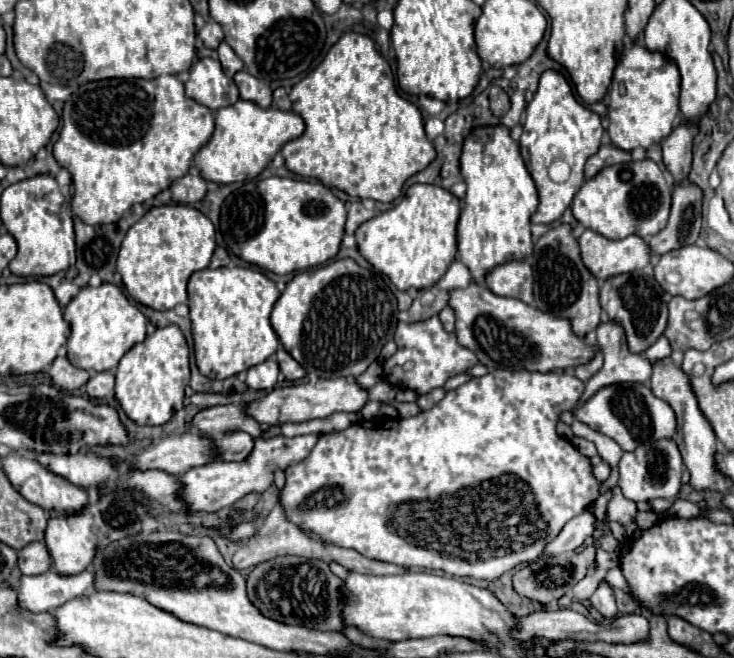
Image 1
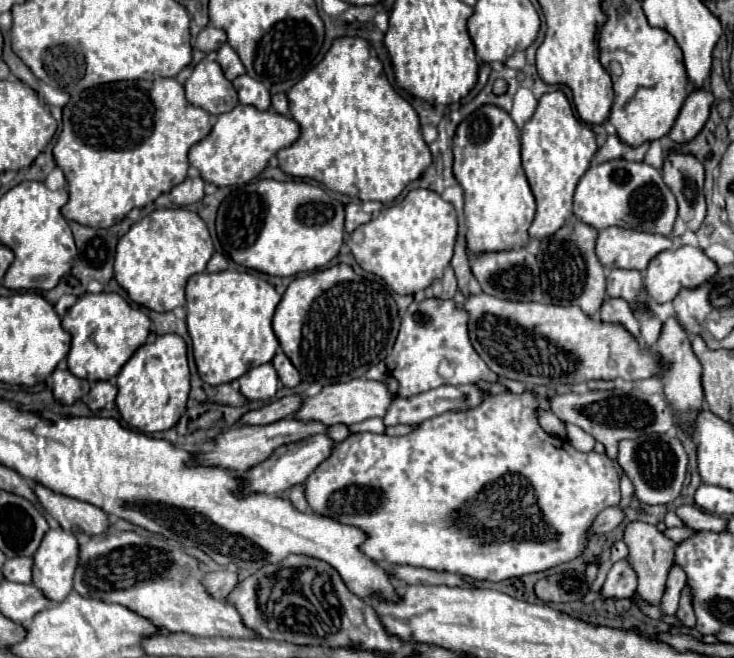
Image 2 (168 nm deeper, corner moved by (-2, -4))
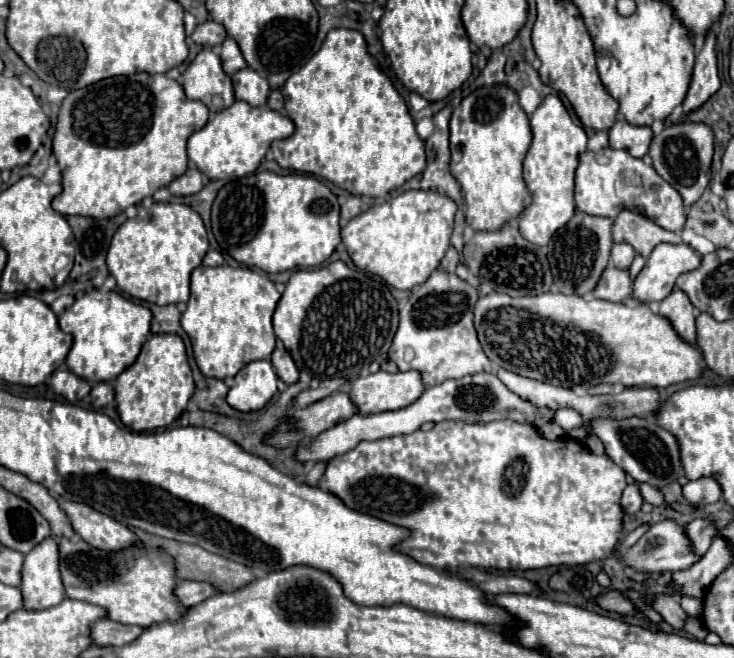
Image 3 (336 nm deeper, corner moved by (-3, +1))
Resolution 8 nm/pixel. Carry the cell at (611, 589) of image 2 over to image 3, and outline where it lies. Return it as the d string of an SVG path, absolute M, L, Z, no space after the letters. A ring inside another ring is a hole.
M663 520L663 522L653 524L641 536L641 540L623 554L623 564L635 570L645 570L645 572L665 572L665 570L677 572L677 570L685 570L693 566L699 558L701 556L693 552L693 544L689 536L685 536L685 524L679 524L675 520Z

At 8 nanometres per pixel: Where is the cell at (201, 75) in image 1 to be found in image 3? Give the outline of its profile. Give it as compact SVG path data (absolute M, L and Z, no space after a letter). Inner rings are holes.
M201 50L195 60L189 64L189 68L183 72L183 90L185 90L185 96L189 100L199 100L203 102L211 112L217 112L221 108L227 108L229 104L235 102L235 94L233 94L233 84L231 84L231 78L223 72L221 68L221 58L219 54L215 54L213 50ZM215 98L219 98L223 102L221 108L217 108L215 104Z

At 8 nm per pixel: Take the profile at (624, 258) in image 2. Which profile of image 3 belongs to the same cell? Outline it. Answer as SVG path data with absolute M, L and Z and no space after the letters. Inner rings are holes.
M621 210L613 224L613 240L615 242L627 242L635 248L637 254L643 254L645 258L653 252L653 248L661 242L669 244L681 244L681 236L677 232L669 232L661 226L657 226L647 216L641 216L633 210Z

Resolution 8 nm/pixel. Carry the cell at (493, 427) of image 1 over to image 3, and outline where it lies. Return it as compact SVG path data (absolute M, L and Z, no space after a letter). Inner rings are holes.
M445 420L435 424L433 430L423 432L415 430L413 434L403 434L403 436L391 436L391 438L381 438L373 442L361 442L357 448L335 456L329 460L327 470L323 474L323 480L319 482L319 488L333 492L339 496L349 508L377 516L385 522L403 526L411 530L411 536L403 540L397 550L415 558L421 564L439 568L439 570L459 570L465 566L479 566L479 568L495 568L495 570L531 570L531 568L547 568L547 566L579 566L579 564L589 564L595 560L605 560L609 556L617 554L617 542L621 540L623 534L623 508L621 508L621 492L625 490L625 470L619 468L607 454L595 456L591 454L581 442L565 436L561 442L551 442L543 438L533 426L529 424L519 424L513 420L497 420L489 424L465 424L465 422L455 422L455 420Z

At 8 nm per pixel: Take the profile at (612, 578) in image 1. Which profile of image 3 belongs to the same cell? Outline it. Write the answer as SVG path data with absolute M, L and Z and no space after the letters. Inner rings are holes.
M687 618L687 624L683 628L687 634L691 634L695 640L705 640L705 636L709 634L709 630L705 628L705 624L697 618Z

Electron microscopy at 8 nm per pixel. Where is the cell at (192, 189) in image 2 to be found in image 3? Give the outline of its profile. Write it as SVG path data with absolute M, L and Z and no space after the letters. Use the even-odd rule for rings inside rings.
M189 168L183 176L175 178L169 186L169 192L173 196L189 196L189 194L195 194L203 188L203 174L197 170L197 168Z

